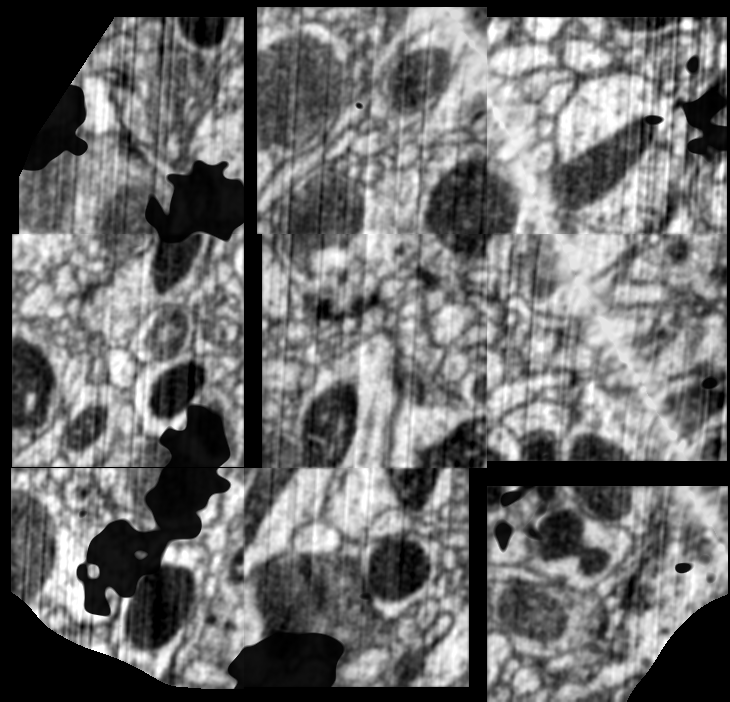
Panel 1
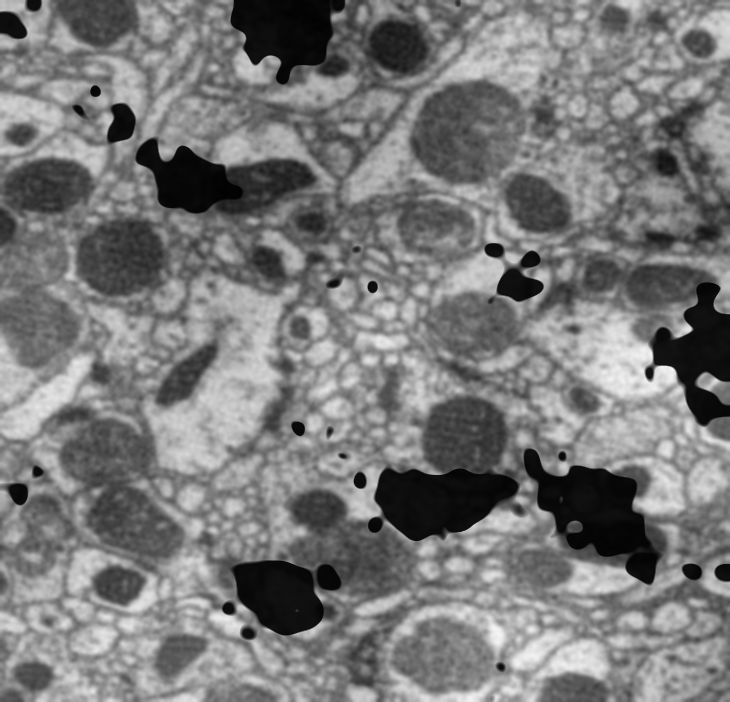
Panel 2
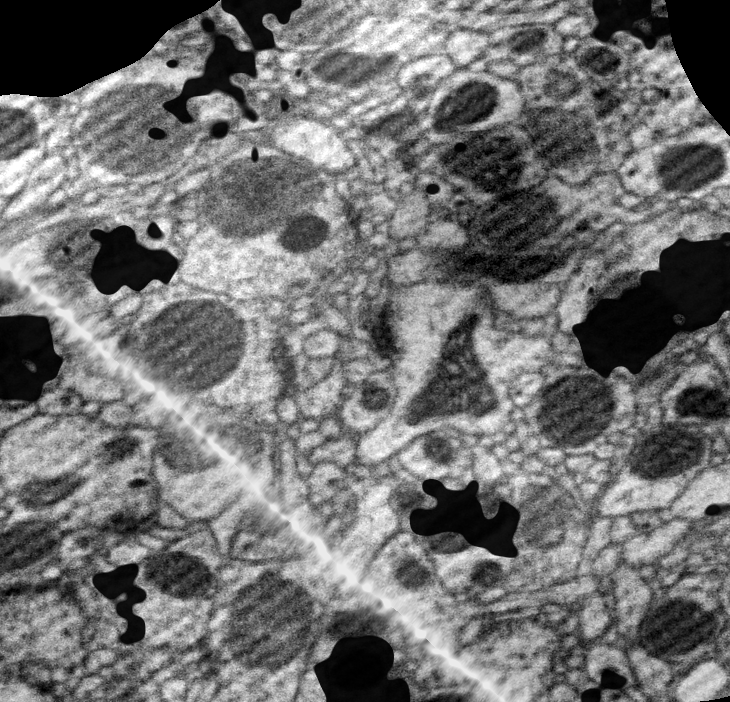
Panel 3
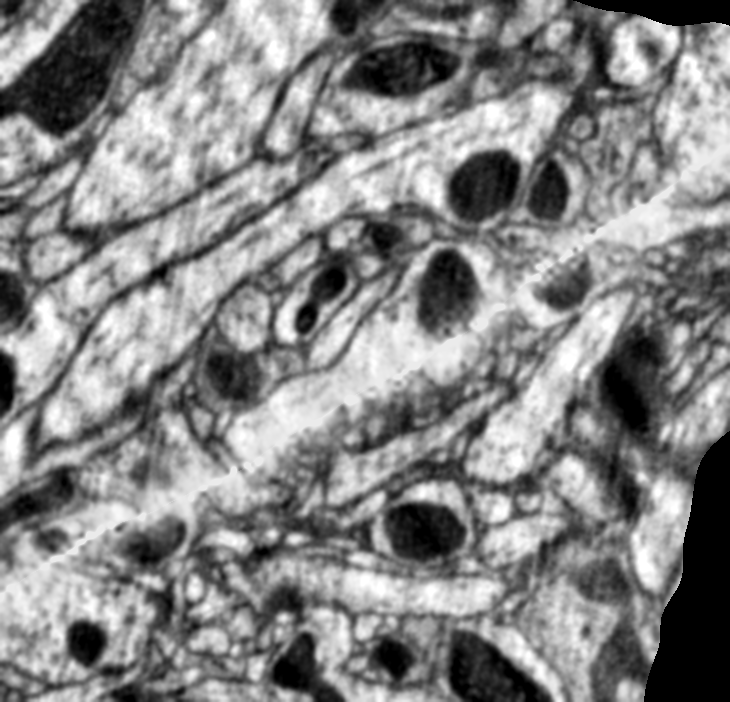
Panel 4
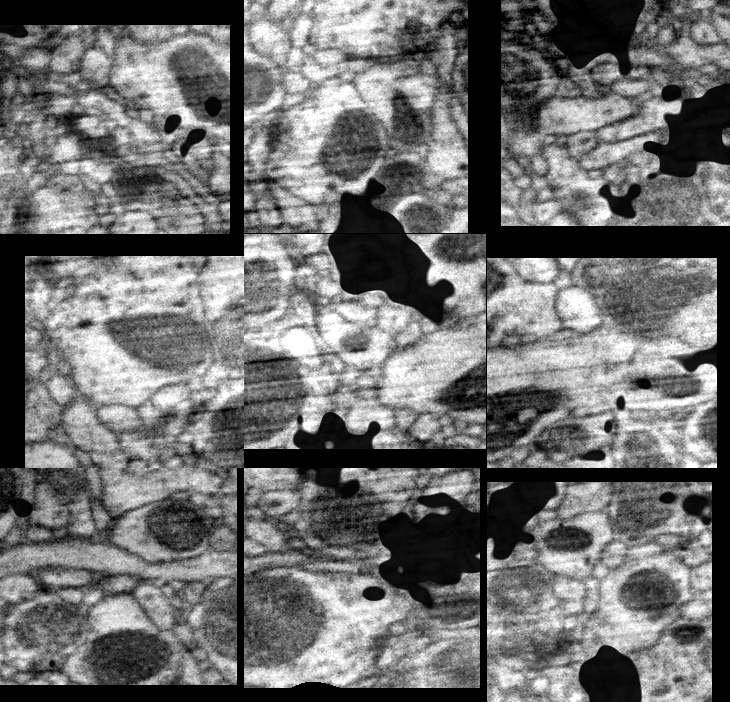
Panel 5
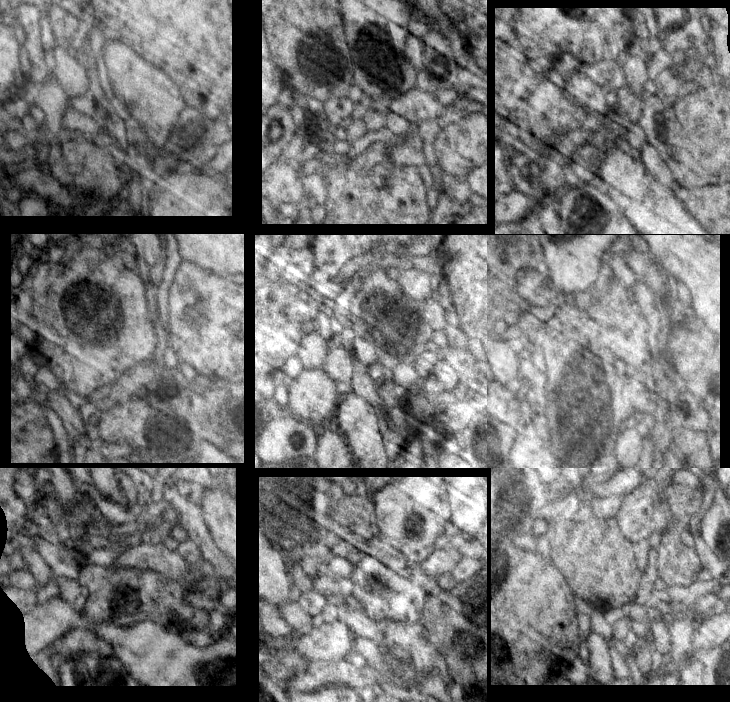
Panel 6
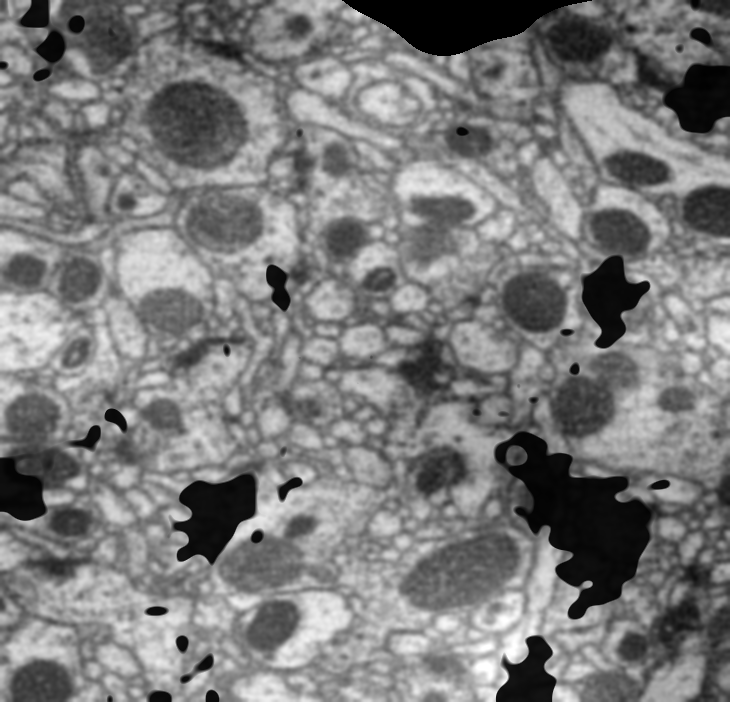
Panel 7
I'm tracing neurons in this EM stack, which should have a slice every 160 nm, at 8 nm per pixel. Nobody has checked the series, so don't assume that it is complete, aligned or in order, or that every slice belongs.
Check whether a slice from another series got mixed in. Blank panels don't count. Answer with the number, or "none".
4

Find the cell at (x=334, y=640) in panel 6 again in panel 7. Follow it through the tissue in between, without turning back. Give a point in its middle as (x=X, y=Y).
(x=565, y=214)

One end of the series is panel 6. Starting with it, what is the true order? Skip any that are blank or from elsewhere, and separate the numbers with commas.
6, 7, 2, 3, 1, 5

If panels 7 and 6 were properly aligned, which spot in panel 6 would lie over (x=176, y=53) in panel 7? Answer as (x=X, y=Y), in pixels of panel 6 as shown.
(x=16, y=318)

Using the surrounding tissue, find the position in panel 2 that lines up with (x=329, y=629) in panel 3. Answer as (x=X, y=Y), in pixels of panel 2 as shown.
(x=412, y=104)

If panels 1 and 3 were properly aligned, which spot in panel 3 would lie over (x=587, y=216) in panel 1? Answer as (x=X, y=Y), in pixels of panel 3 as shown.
(x=151, y=467)

